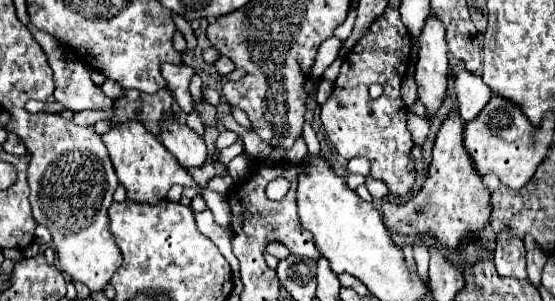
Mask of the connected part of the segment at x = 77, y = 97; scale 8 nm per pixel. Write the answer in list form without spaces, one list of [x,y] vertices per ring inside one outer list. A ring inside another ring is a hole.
[[[28,24],[28,30],[32,32],[32,36],[36,38],[36,42],[40,42],[40,46],[44,48],[46,56],[48,56],[48,64],[50,68],[54,70],[54,84],[56,84],[56,90],[54,90],[54,98],[68,110],[72,112],[82,112],[82,110],[108,110],[112,108],[112,100],[100,90],[100,86],[96,86],[92,82],[92,70],[82,64],[82,62],[68,62],[68,60],[62,60],[60,54],[56,52],[64,52],[64,46],[60,46],[58,40],[52,40],[50,34],[42,32],[42,30],[36,30],[32,24]]]

